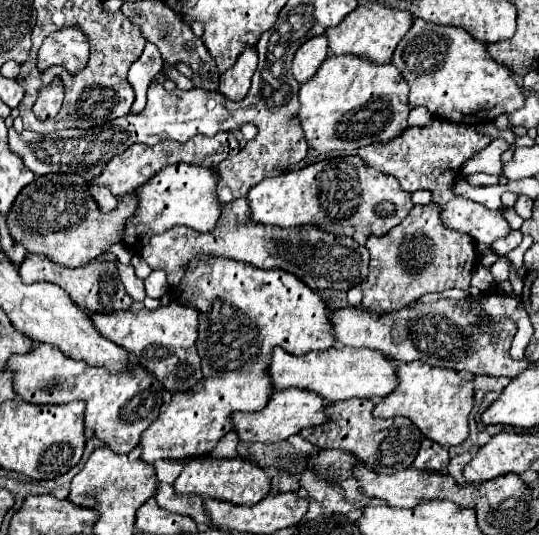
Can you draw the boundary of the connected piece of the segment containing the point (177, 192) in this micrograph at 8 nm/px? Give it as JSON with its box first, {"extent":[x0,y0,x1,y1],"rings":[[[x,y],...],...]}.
{"extent":[124,163,222,251],"rings":[[[176,163],[170,167],[164,167],[152,181],[144,183],[136,195],[140,195],[140,211],[136,211],[134,217],[128,219],[128,225],[124,229],[124,245],[128,245],[134,251],[140,251],[152,235],[164,233],[172,229],[174,225],[184,225],[196,231],[212,231],[220,219],[222,203],[216,197],[218,187],[218,169],[206,169],[198,165],[186,165]]]}

